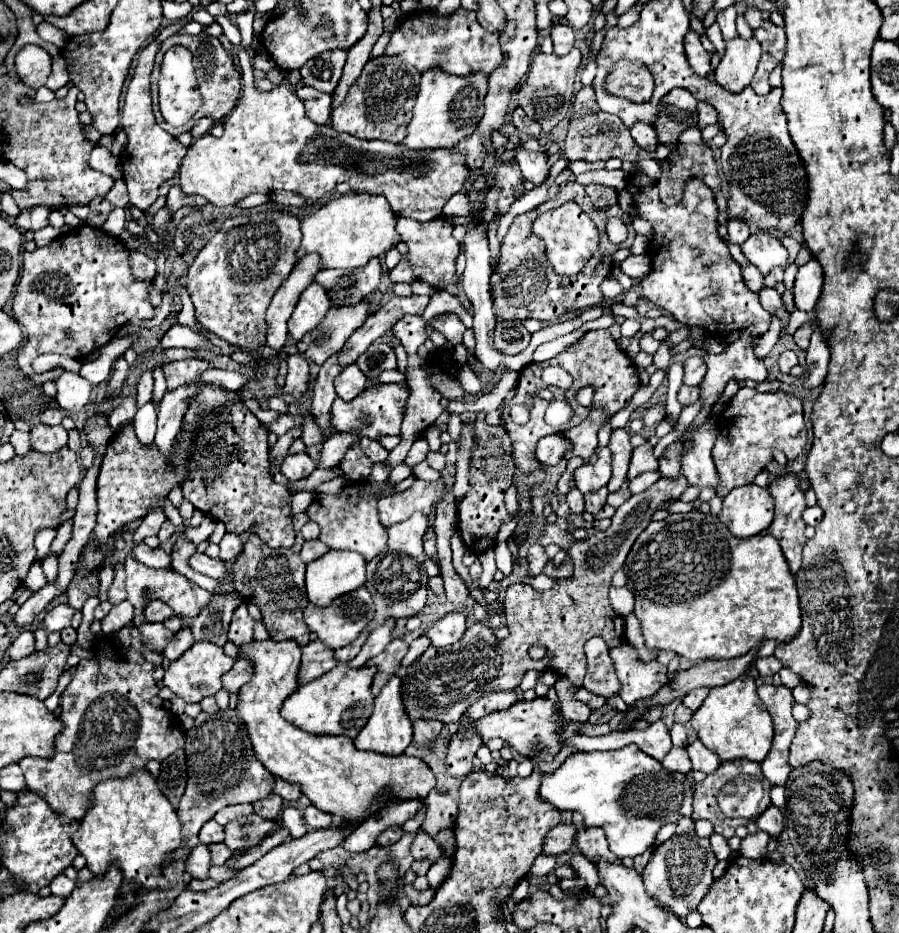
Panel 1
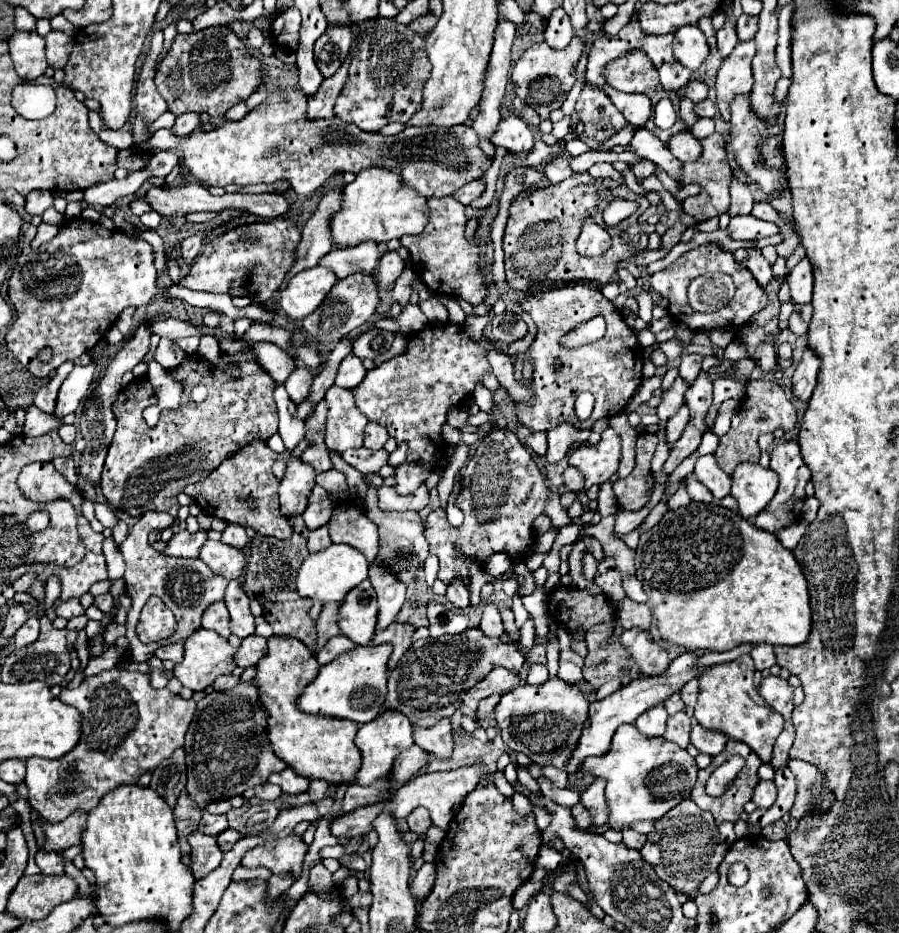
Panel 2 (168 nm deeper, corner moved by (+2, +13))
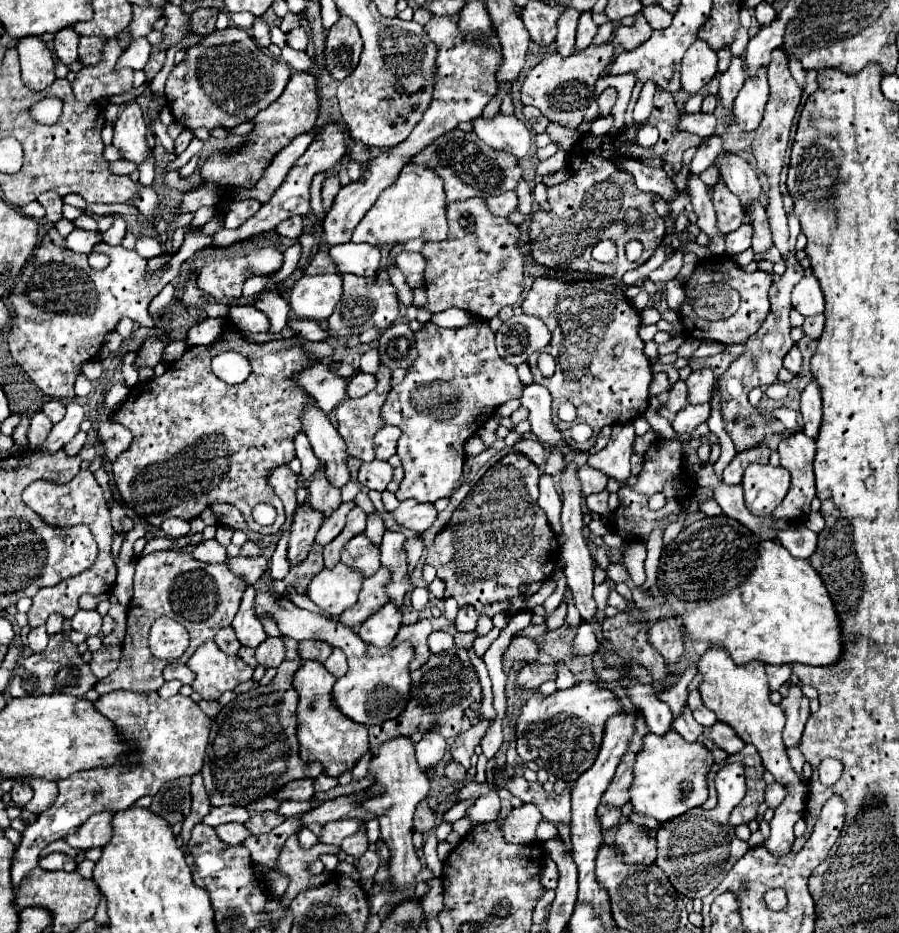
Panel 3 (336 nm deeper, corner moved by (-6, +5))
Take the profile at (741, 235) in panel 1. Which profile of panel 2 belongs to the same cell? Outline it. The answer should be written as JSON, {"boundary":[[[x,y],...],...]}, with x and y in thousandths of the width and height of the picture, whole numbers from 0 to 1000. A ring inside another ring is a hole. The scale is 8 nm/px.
{"boundary":[[[814,192],[814,198],[812,198],[812,211],[814,211],[814,218],[812,218],[812,222],[810,222],[812,233],[834,230],[836,220],[839,220],[839,213],[836,213],[836,207],[834,207],[834,203],[832,203],[830,196]]]}

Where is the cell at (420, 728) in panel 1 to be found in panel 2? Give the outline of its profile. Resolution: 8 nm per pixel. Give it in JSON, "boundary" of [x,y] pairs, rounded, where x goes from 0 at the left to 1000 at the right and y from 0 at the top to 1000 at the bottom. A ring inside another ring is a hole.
{"boundary":[[[489,771],[481,779],[461,779],[461,796],[487,811],[501,811],[505,801],[501,771]]]}

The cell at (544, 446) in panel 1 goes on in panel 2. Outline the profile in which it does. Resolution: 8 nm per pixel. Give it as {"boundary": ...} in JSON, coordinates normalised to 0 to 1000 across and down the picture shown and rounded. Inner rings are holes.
{"boundary":[[[601,462],[601,464],[590,464],[585,468],[585,477],[587,481],[594,486],[594,488],[605,488],[607,481],[610,481],[610,473],[607,473],[607,464]]]}

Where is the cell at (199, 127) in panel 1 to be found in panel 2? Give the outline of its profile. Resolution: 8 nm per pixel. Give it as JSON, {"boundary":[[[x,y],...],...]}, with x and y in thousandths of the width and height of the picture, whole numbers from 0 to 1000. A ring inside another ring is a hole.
{"boundary":[[[207,121],[207,123],[200,123],[196,128],[196,134],[194,134],[194,143],[196,145],[211,145],[216,143],[218,138],[222,136],[222,123],[220,121]]]}

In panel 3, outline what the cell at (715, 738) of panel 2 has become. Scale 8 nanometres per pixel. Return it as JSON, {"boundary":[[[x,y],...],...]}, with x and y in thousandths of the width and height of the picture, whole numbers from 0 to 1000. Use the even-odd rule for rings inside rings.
{"boundary":[[[799,773],[790,781],[790,792],[794,794],[796,801],[805,803],[808,807],[821,807],[828,801],[828,794],[819,788],[819,783],[814,779],[810,779],[808,775],[803,775],[803,773]]]}

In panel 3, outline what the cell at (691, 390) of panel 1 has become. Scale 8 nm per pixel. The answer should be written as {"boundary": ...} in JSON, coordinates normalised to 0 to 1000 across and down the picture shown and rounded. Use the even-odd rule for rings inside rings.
{"boundary":[[[754,408],[745,417],[745,426],[741,430],[741,436],[747,443],[754,443],[761,434],[765,434],[765,417],[763,417],[763,411],[761,408]]]}

